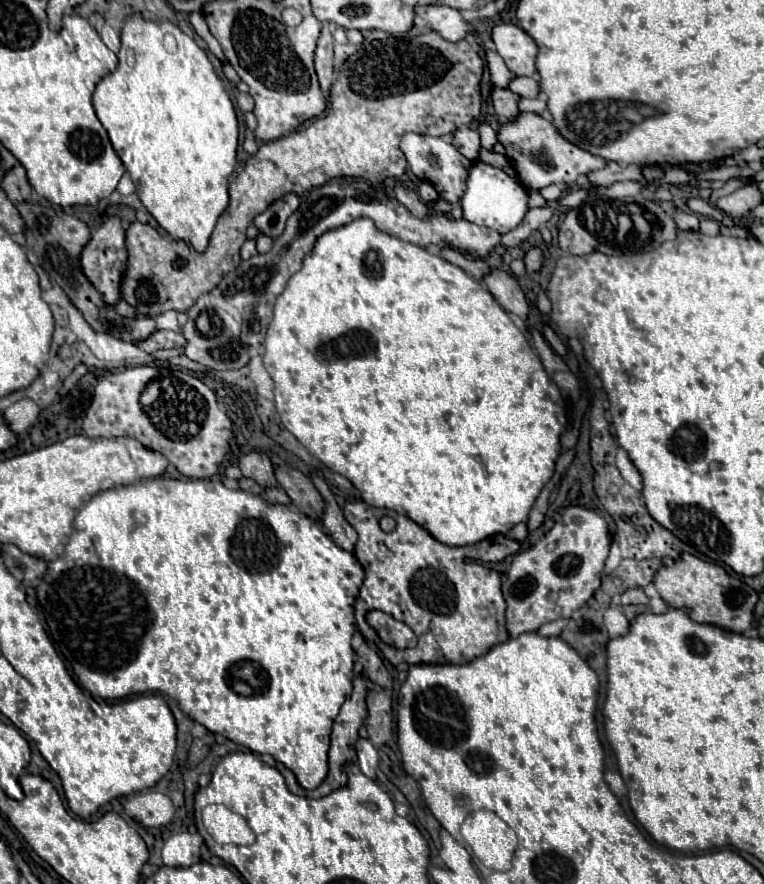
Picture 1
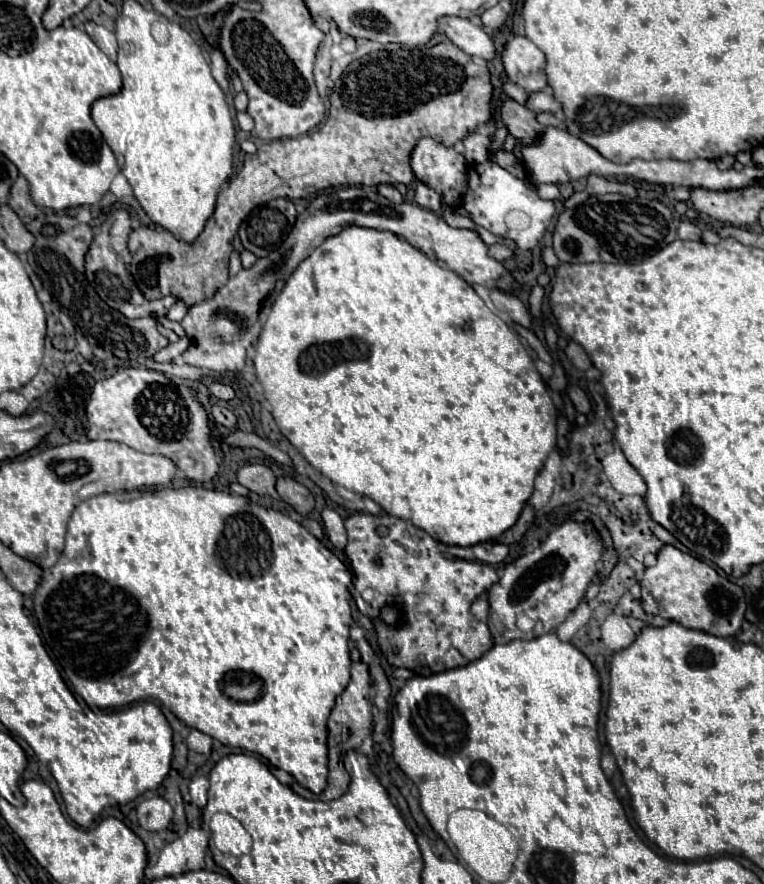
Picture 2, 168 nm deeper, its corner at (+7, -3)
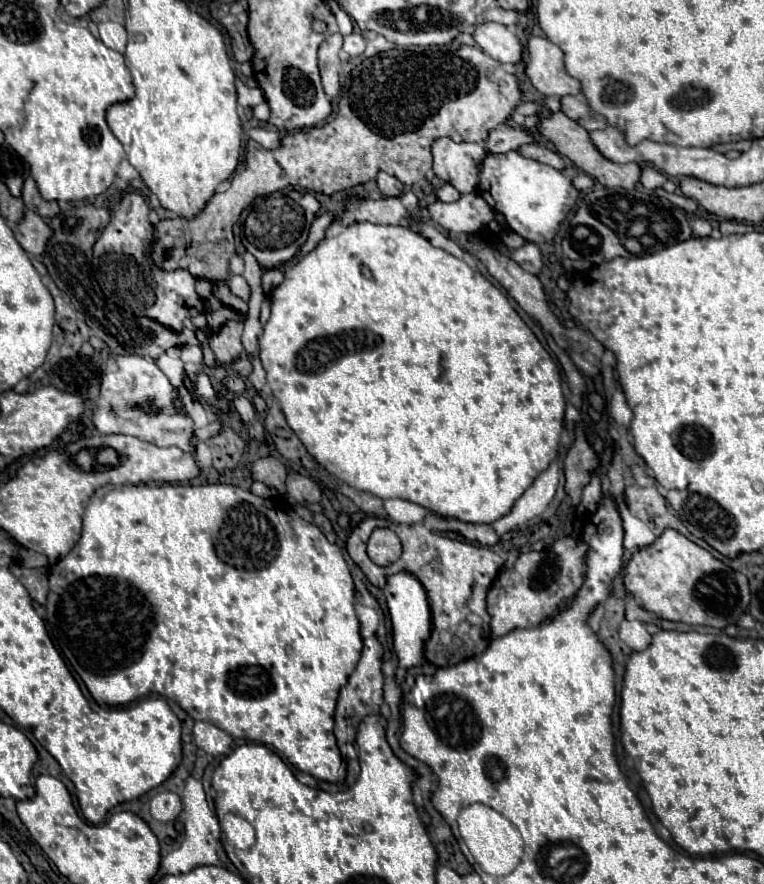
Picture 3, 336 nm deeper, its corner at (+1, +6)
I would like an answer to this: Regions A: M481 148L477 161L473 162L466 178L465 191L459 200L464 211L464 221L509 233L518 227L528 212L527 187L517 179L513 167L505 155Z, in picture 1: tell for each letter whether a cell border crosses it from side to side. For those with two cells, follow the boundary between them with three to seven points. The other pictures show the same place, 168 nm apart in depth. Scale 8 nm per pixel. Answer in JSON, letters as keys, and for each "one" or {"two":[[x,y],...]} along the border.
{"A":{"two":[[476,161],[490,164],[511,173]]}}

